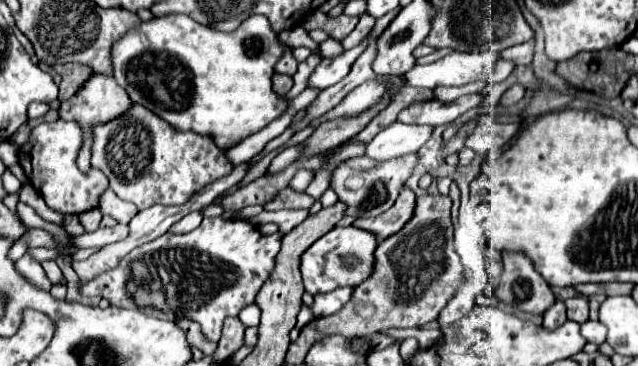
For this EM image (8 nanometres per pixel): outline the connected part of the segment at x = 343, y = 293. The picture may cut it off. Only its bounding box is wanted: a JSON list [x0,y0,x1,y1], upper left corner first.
[310,288,354,316]

